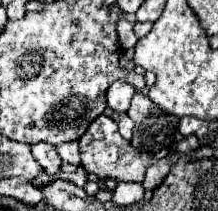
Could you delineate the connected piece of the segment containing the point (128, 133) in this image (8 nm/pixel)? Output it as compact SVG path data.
M106 107L106 111L104 111L108 117L112 117L116 123L118 123L118 131L120 131L120 135L124 137L124 139L130 139L132 137L132 129L134 129L134 121L130 121L130 117L126 115L126 113L118 113L118 111L114 111L114 109L110 109L110 107Z

